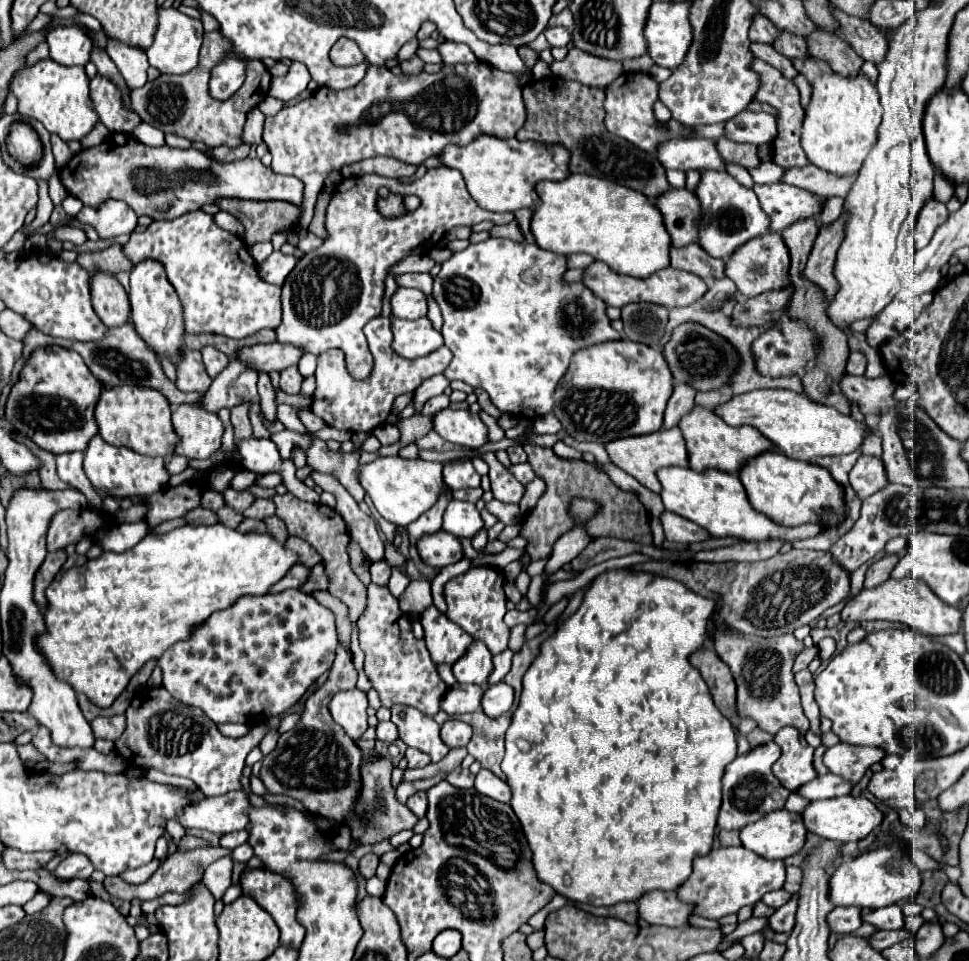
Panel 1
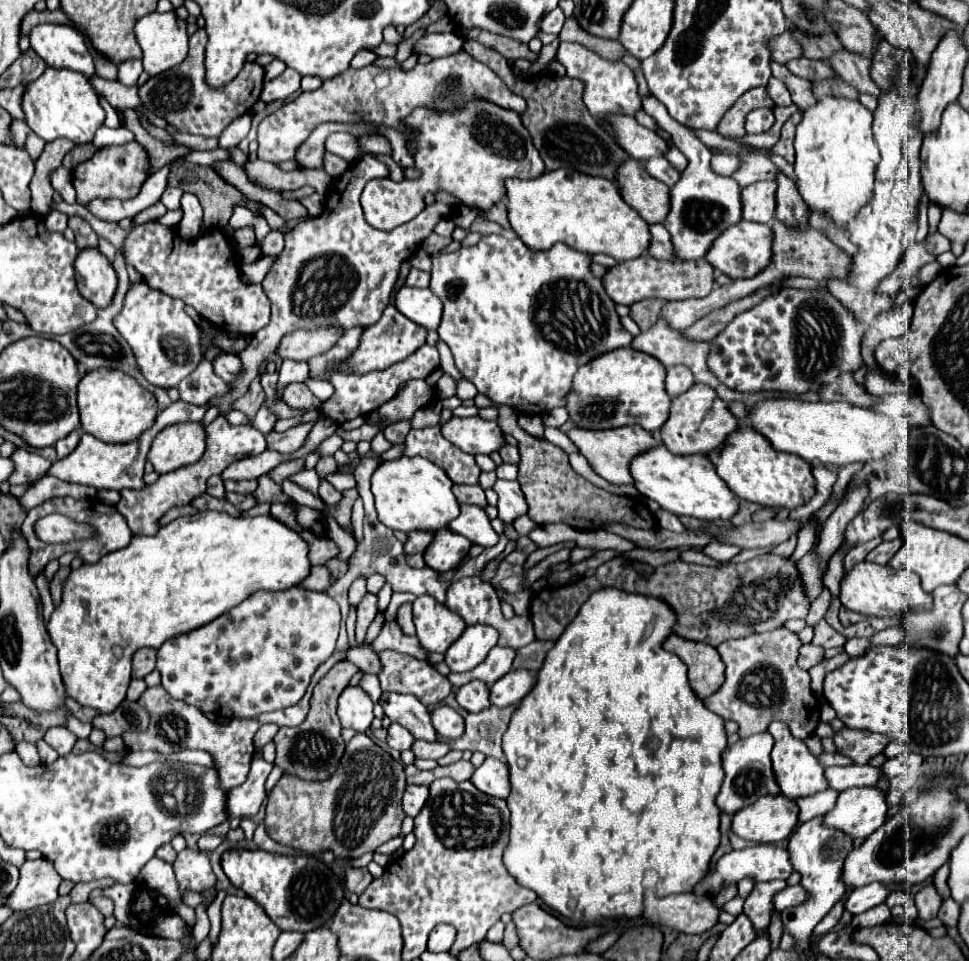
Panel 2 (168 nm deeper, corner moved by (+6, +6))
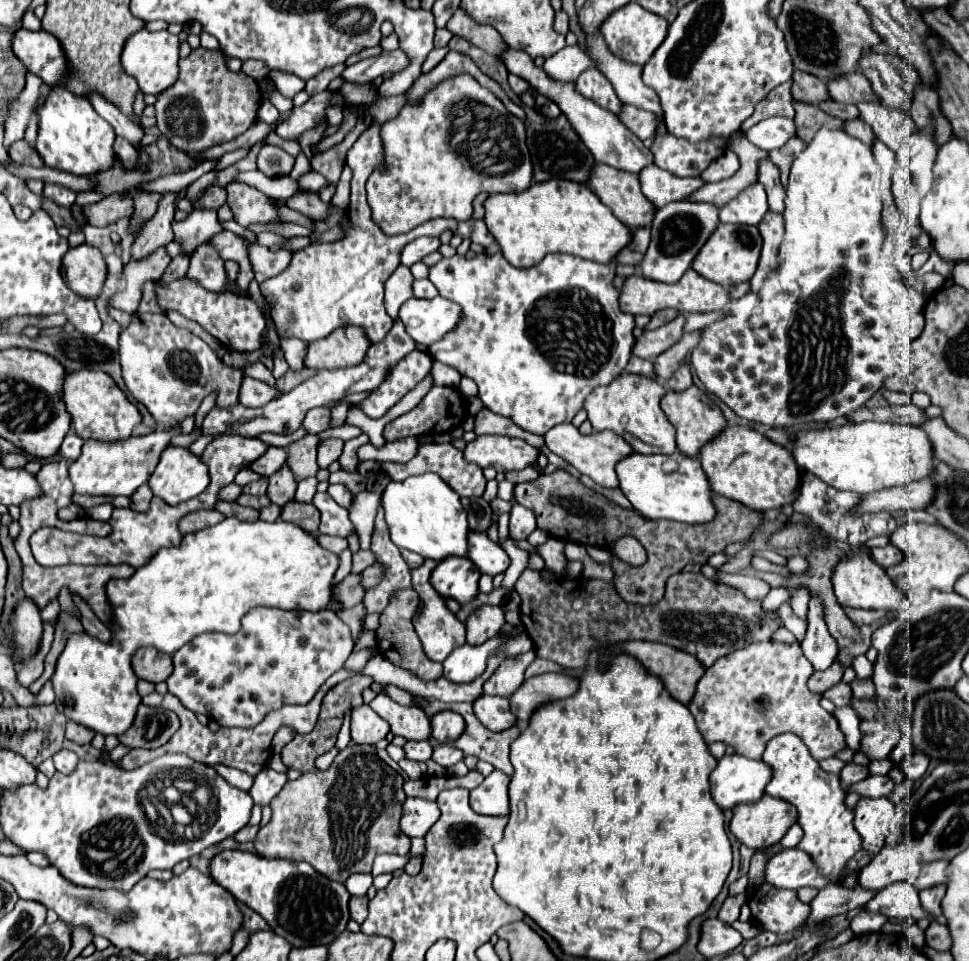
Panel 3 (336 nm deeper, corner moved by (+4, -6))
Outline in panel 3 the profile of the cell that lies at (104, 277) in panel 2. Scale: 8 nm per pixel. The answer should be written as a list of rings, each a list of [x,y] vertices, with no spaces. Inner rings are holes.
[[[84,243],[70,249],[68,257],[64,257],[64,279],[68,287],[84,299],[96,299],[102,293],[106,275],[104,257],[96,247]]]

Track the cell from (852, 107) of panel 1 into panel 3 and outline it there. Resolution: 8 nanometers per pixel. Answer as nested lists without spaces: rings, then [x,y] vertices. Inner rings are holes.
[[[822,127],[816,131],[814,139],[806,145],[806,149],[794,159],[790,169],[790,181],[788,181],[788,193],[786,193],[786,209],[784,209],[784,243],[780,247],[782,263],[776,273],[770,275],[770,279],[764,283],[760,293],[748,293],[736,301],[732,301],[732,315],[726,319],[720,319],[712,325],[708,325],[702,333],[700,345],[692,351],[692,365],[696,369],[696,375],[706,385],[710,393],[720,397],[736,415],[758,421],[768,427],[794,427],[794,425],[810,425],[818,421],[832,421],[836,417],[850,415],[850,411],[856,411],[856,407],[862,407],[884,383],[884,379],[892,373],[900,371],[900,353],[898,353],[898,341],[884,329],[876,327],[878,313],[872,305],[868,305],[862,299],[860,291],[860,277],[864,275],[866,267],[872,265],[872,261],[878,259],[878,251],[882,247],[882,225],[880,225],[880,211],[882,211],[882,193],[880,193],[880,165],[874,159],[872,149],[862,143],[860,139],[848,135],[840,129],[828,129]]]

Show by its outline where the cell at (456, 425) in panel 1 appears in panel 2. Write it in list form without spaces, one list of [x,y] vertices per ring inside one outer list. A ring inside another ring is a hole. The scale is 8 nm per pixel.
[[[452,417],[446,425],[442,425],[442,435],[470,455],[490,455],[506,445],[504,431],[498,427],[498,423],[482,417]]]

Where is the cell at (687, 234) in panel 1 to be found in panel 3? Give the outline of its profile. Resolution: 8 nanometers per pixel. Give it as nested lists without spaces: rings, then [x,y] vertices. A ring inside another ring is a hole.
[[[600,163],[596,171],[592,171],[588,187],[596,191],[600,201],[610,207],[626,227],[636,229],[652,225],[656,207],[644,197],[636,173],[626,173]]]

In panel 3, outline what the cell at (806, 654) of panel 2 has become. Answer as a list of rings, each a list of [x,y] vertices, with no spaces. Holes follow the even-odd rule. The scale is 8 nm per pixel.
[[[834,661],[826,671],[814,671],[812,677],[808,679],[808,687],[816,693],[824,693],[826,689],[830,689],[842,679],[842,671],[844,667],[838,661]]]

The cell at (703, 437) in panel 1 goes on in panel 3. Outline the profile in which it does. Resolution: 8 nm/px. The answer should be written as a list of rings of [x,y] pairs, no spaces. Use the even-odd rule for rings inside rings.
[[[696,385],[690,387],[690,391],[682,391],[682,393],[672,393],[668,391],[662,399],[662,409],[666,413],[666,417],[670,419],[670,423],[676,429],[676,445],[678,451],[682,455],[688,457],[698,457],[700,449],[710,443],[712,439],[716,439],[724,427],[728,427],[726,417],[722,415],[720,407],[716,405],[716,401],[712,401],[704,391],[700,391]]]

